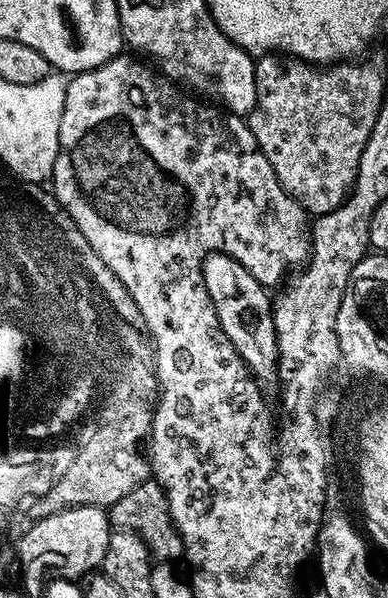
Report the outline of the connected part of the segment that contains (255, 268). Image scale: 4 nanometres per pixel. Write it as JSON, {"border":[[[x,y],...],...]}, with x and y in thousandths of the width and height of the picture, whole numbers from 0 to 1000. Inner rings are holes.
{"border":[[[302,94],[260,112],[191,124],[173,135],[168,179],[157,186],[152,258],[126,298],[126,309],[137,318],[139,334],[144,329],[155,346],[162,348],[160,355],[206,383],[219,400],[235,403],[240,418],[330,487],[348,508],[345,522],[366,528],[366,542],[389,543],[389,550],[397,552],[410,574],[410,602],[402,604],[407,661],[392,689],[389,717],[420,717],[420,711],[430,711],[430,717],[451,717],[451,697],[441,697],[441,704],[410,704],[405,691],[420,691],[420,684],[461,691],[461,677],[482,677],[482,671],[492,671],[492,677],[503,677],[503,671],[513,671],[513,677],[544,677],[544,671],[554,671],[554,657],[575,657],[575,644],[564,644],[575,630],[585,630],[585,637],[606,630],[606,651],[616,651],[616,630],[626,630],[626,637],[647,635],[647,624],[634,607],[611,594],[608,584],[570,554],[557,517],[539,500],[536,482],[523,477],[523,435],[541,423],[577,423],[611,440],[621,440],[621,446],[631,446],[631,453],[642,453],[642,460],[652,460],[652,467],[670,470],[680,480],[727,478],[742,458],[794,435],[802,420],[796,363],[724,313],[704,279],[693,279],[693,266],[683,266],[652,219],[624,194],[588,189],[552,174],[526,172],[485,159],[459,140],[443,139],[397,114],[376,115],[366,109],[371,107],[366,100],[338,95]]]}

